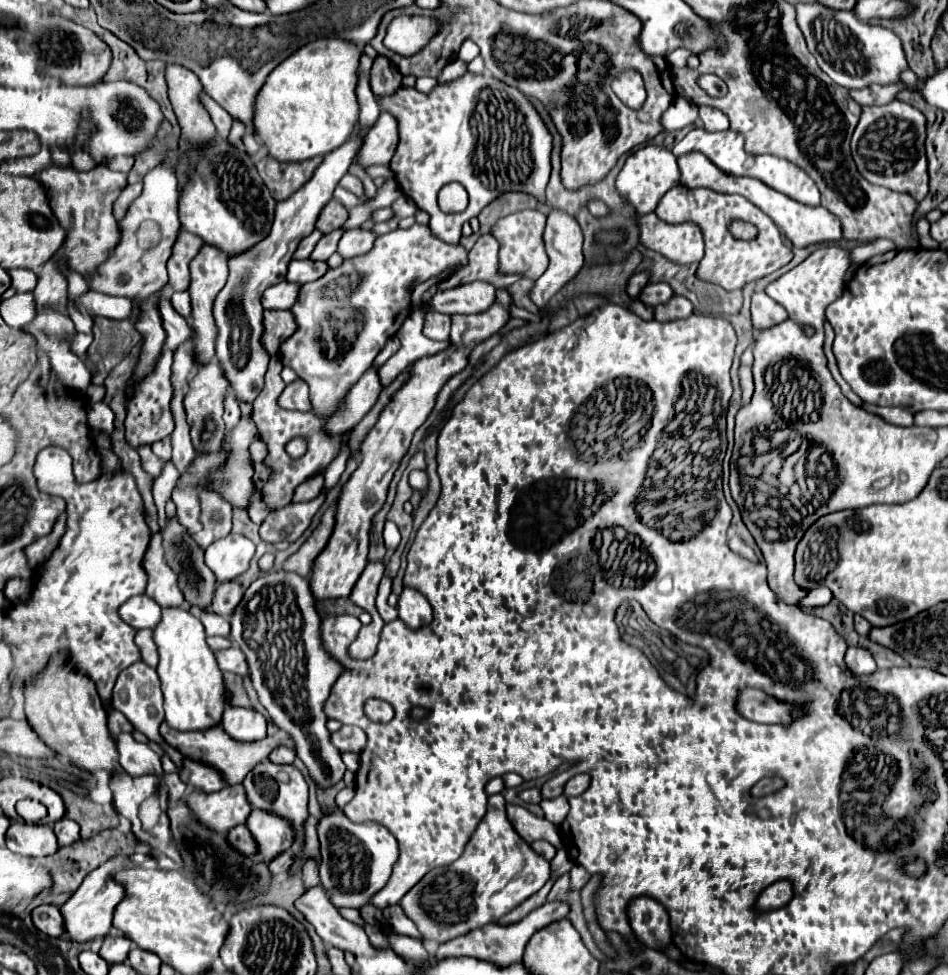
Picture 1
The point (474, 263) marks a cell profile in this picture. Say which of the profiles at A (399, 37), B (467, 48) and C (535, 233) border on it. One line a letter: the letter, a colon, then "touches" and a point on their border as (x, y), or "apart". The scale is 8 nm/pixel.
A: apart
B: apart
C: touches (498, 258)

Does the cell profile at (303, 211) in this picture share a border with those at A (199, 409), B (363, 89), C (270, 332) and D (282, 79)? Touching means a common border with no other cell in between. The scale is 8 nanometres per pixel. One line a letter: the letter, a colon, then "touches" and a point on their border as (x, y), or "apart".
A: touches (224, 373)
B: touches (361, 126)
C: touches (262, 334)
D: touches (341, 143)

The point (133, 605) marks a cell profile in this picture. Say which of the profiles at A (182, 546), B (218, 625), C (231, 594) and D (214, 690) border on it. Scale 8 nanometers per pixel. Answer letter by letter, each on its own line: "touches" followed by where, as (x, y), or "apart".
A: apart
B: apart
C: apart
D: touches (159, 619)

